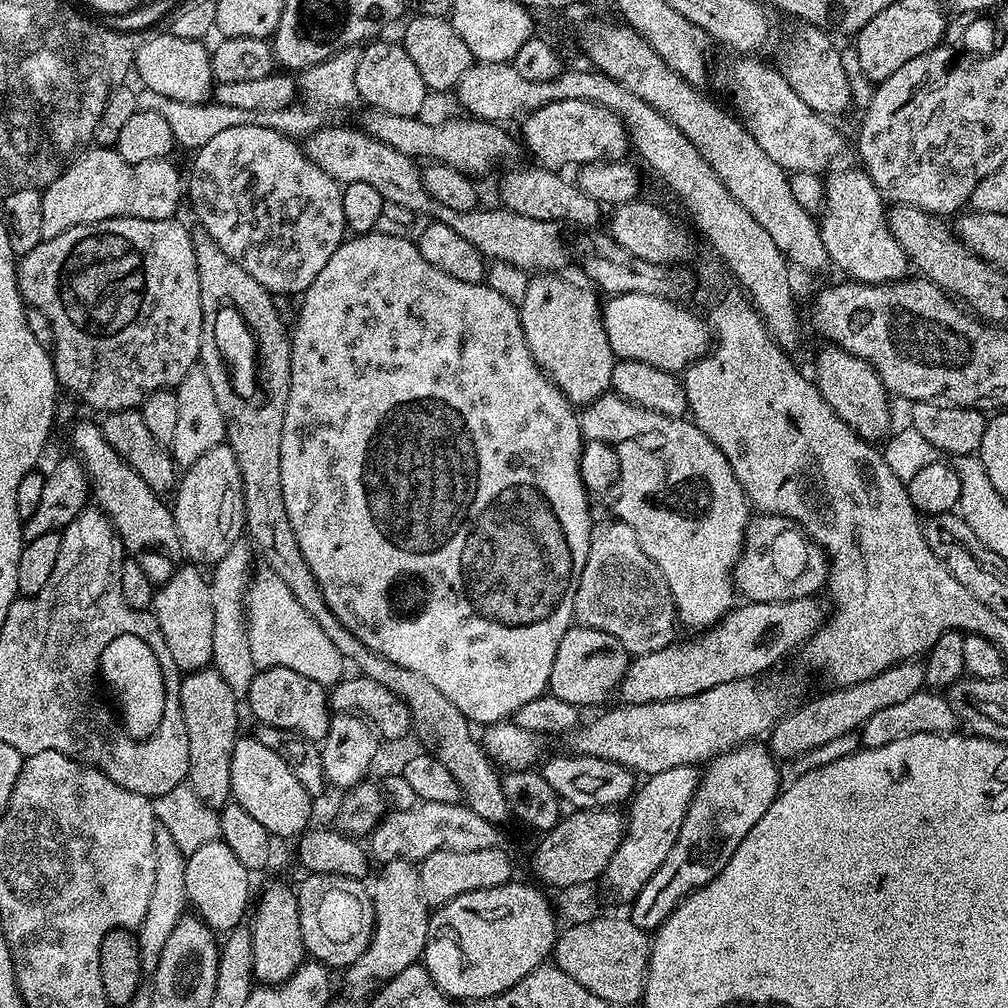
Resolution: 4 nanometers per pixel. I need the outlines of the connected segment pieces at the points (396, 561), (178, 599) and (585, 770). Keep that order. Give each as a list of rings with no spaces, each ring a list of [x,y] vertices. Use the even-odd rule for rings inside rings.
[[[375,230],[345,239],[344,243],[338,246],[338,250],[330,254],[330,262],[322,266],[318,278],[310,282],[301,300],[304,301],[300,304],[300,317],[296,320],[296,329],[293,327],[290,332],[292,341],[290,386],[286,398],[286,410],[282,418],[282,454],[280,455],[282,458],[282,502],[286,502],[286,518],[290,518],[290,526],[294,526],[294,538],[298,538],[298,550],[302,550],[302,558],[306,558],[306,566],[310,566],[314,574],[322,590],[322,598],[326,606],[335,614],[338,622],[342,622],[342,626],[346,626],[346,630],[350,630],[350,634],[357,636],[370,651],[377,652],[382,658],[398,666],[406,666],[406,670],[414,670],[414,674],[422,674],[422,678],[428,679],[439,692],[446,694],[446,698],[450,698],[450,702],[454,702],[454,706],[458,706],[458,710],[462,710],[462,714],[473,725],[487,726],[507,721],[526,702],[548,692],[548,679],[550,670],[554,670],[554,654],[558,654],[558,642],[562,642],[562,634],[566,634],[566,630],[574,624],[576,587],[582,570],[586,566],[586,554],[590,550],[590,538],[594,527],[594,519],[592,520],[591,514],[588,513],[590,493],[580,477],[582,437],[577,409],[531,356],[526,334],[522,330],[519,307],[504,298],[499,287],[492,285],[491,288],[488,282],[478,284],[462,282],[438,270],[438,266],[430,266],[430,262],[422,258],[419,247],[411,239],[390,237]]]
[[[196,566],[177,568],[165,584],[155,589],[150,609],[174,662],[184,674],[209,667],[214,654],[214,602],[210,602],[209,577],[200,572]]]
[[[563,754],[564,756],[549,755],[542,764],[542,775],[546,778],[546,782],[550,782],[550,786],[555,790],[556,795],[561,801],[572,803],[573,809],[582,808],[611,808],[615,809],[616,804],[631,801],[637,787],[638,776],[631,768],[622,766],[613,760],[603,760],[602,758],[594,758],[593,756],[577,756],[575,754]]]

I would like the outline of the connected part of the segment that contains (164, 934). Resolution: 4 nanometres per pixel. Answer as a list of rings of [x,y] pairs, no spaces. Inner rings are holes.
[[[157,823],[155,828],[155,880],[154,889],[150,894],[150,903],[146,910],[146,918],[140,923],[136,933],[139,938],[139,954],[142,958],[143,973],[151,974],[158,966],[162,950],[165,949],[166,939],[174,926],[185,913],[188,906],[186,896],[187,855],[178,848],[167,828]]]

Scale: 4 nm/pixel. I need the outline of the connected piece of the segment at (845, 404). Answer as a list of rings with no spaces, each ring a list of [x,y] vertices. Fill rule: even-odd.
[[[824,346],[816,356],[814,383],[834,414],[838,414],[838,418],[850,425],[863,440],[883,441],[889,435],[888,427],[892,424],[892,412],[888,409],[890,393],[884,387],[882,378],[878,378],[876,371],[865,360],[841,348]]]

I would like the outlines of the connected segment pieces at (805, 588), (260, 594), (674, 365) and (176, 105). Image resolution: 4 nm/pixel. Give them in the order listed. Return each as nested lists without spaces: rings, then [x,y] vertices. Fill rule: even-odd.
[[[756,514],[748,521],[744,549],[732,569],[732,579],[735,591],[739,595],[741,592],[748,602],[765,604],[812,598],[828,583],[828,557],[794,521],[784,516]]]
[[[262,568],[253,575],[245,596],[245,615],[250,654],[257,669],[292,669],[325,688],[343,679],[342,672],[346,667],[343,656],[338,654],[334,642],[331,642],[322,628],[310,618],[310,614],[306,613],[278,574]]]
[[[642,293],[613,295],[608,301],[603,305],[602,315],[606,338],[610,338],[616,358],[646,362],[658,370],[680,374],[695,360],[708,355],[714,340],[709,321],[695,316],[683,303]]]
[[[356,45],[346,50],[338,51],[327,59],[326,62],[316,63],[312,67],[301,71],[300,86],[308,94],[311,103],[304,107],[302,104],[293,105],[286,110],[256,112],[250,110],[235,109],[234,106],[222,106],[215,102],[203,104],[178,102],[177,99],[168,98],[164,94],[155,93],[146,87],[136,91],[136,108],[139,112],[156,113],[162,115],[170,125],[176,144],[179,147],[195,150],[201,148],[219,132],[230,130],[233,126],[260,125],[277,129],[284,135],[293,138],[302,138],[311,132],[323,127],[327,123],[329,112],[342,110],[354,102],[357,103],[357,68],[361,58],[361,47]]]

